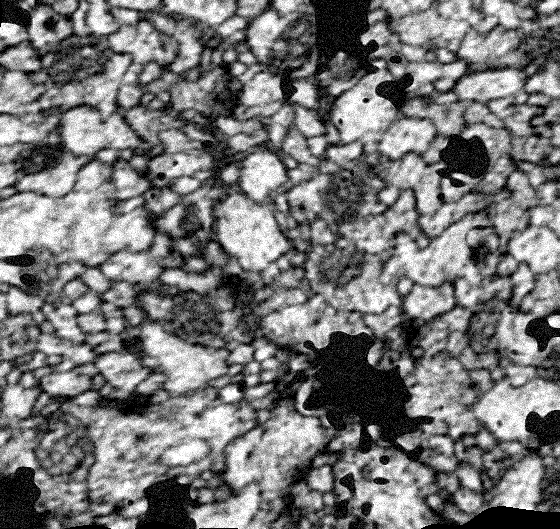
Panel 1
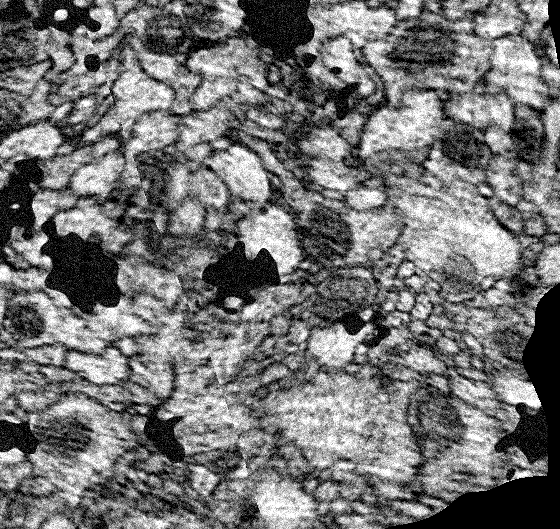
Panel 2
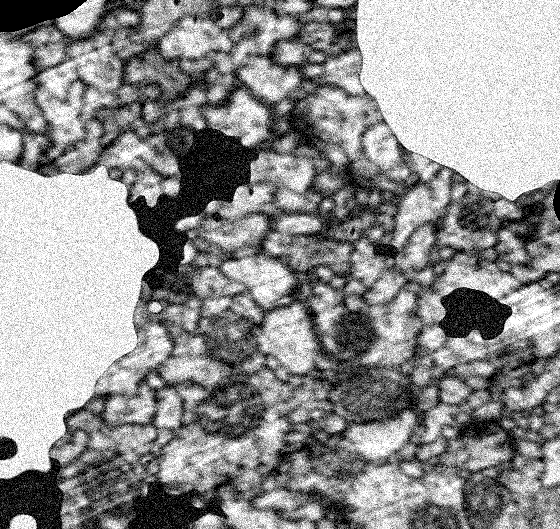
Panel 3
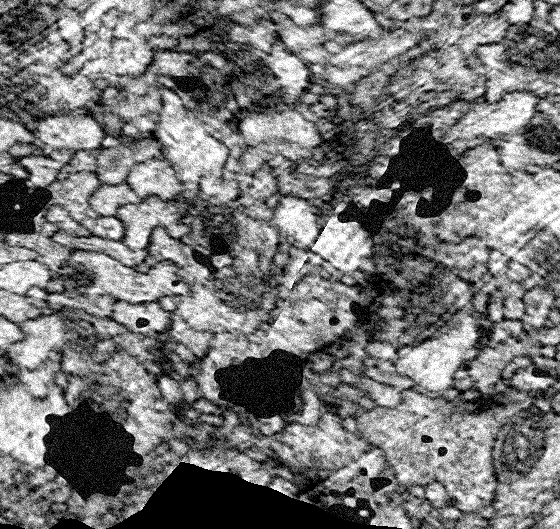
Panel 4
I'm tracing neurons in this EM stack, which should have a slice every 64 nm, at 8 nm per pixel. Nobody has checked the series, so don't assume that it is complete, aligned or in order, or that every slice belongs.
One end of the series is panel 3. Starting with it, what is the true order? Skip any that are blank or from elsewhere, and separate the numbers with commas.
3, 2, 4, 1

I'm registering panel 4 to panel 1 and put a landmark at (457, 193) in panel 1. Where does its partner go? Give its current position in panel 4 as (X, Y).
(105, 235)

